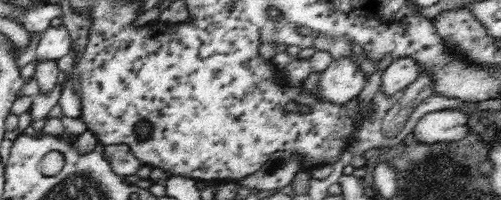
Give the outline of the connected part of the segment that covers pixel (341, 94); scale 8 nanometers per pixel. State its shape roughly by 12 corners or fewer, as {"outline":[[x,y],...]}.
{"outline":[[357,62],[320,72],[319,102],[345,106],[366,83]]}

